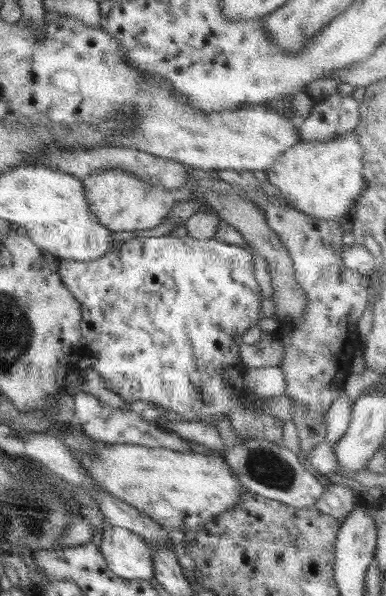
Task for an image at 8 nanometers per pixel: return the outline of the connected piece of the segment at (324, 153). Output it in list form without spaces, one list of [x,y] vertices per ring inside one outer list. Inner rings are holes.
[[[352,130],[346,136],[340,135],[333,140],[299,142],[264,172],[266,182],[278,188],[284,200],[294,209],[315,219],[344,220],[368,186],[362,168],[363,149],[359,147],[358,136]]]

